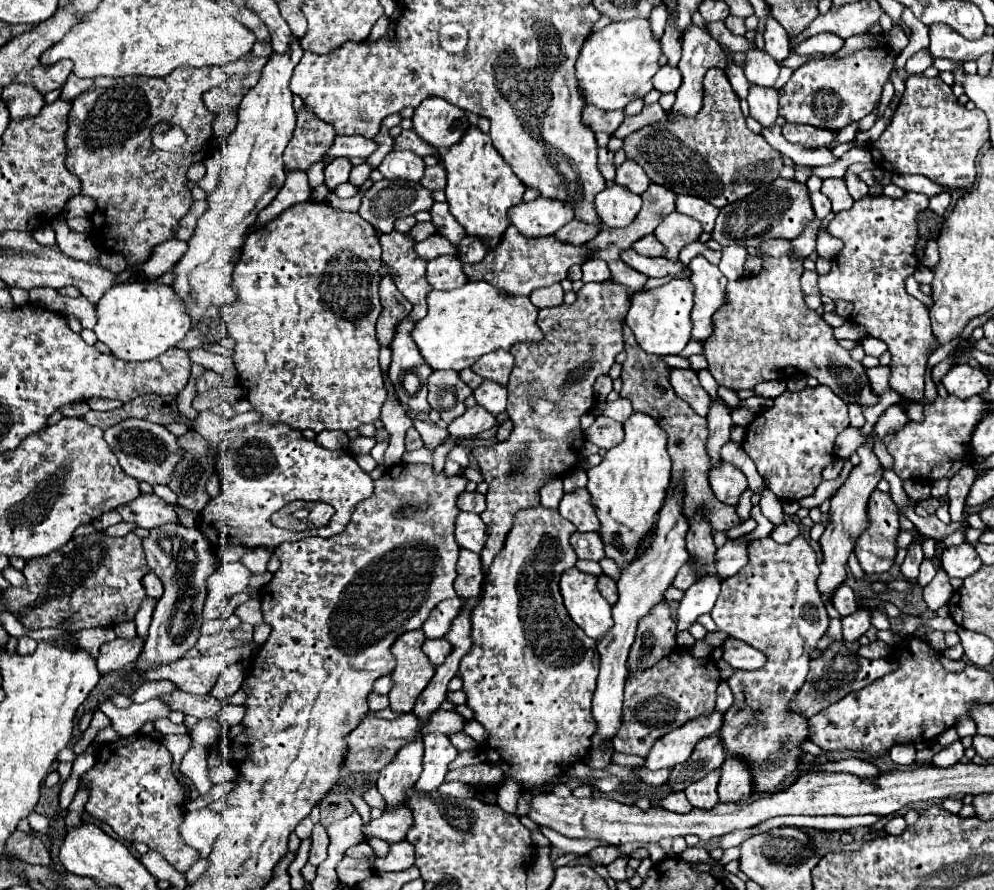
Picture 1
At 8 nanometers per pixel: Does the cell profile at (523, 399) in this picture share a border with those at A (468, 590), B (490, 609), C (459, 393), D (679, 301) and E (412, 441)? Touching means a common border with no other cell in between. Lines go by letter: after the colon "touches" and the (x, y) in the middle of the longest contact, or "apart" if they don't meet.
A: touches (482, 566)
B: touches (508, 534)
C: apart
D: touches (628, 309)
E: apart

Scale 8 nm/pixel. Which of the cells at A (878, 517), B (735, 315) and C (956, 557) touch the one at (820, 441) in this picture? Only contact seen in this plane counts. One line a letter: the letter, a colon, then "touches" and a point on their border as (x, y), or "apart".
A: apart
B: touches (834, 392)
C: apart

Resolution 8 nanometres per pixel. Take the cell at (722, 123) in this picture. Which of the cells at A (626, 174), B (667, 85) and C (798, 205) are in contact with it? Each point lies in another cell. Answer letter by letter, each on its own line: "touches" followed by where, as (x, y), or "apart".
A: touches (641, 166)
B: apart
C: touches (751, 193)

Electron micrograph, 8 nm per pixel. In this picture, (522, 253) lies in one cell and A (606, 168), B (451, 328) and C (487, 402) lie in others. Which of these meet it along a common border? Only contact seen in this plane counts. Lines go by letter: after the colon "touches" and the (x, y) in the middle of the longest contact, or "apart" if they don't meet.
A: apart
B: touches (498, 288)
C: apart

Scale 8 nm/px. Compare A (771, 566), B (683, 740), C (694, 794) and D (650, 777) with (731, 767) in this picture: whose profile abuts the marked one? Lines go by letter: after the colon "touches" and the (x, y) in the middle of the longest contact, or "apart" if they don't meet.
A: touches (745, 769)
B: apart
C: touches (717, 786)
D: apart

